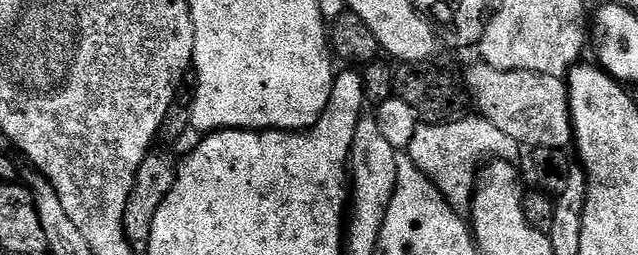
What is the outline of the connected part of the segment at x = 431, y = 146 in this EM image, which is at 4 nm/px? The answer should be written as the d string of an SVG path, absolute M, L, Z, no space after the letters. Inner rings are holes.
M480 115L465 116L444 123L418 124L415 139L411 139L407 150L407 156L413 160L415 167L419 167L419 171L431 179L433 186L458 211L470 208L482 162L486 159L513 159L519 153L517 142L511 139L511 135L503 135L495 123Z

